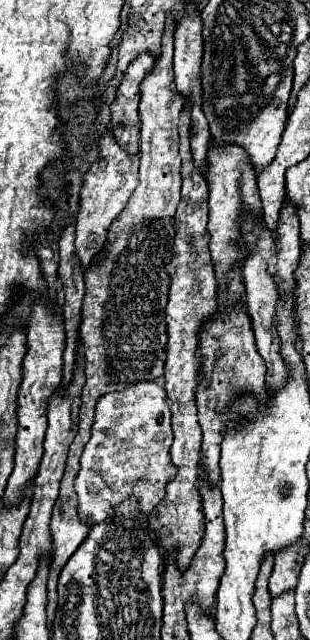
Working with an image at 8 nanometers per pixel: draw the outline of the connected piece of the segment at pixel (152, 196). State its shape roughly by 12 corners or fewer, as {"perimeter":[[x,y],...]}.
{"perimeter":[[174,26],[140,84],[138,186],[86,270],[80,430],[50,532],[88,536],[74,480],[98,398],[164,374],[180,204]]}

